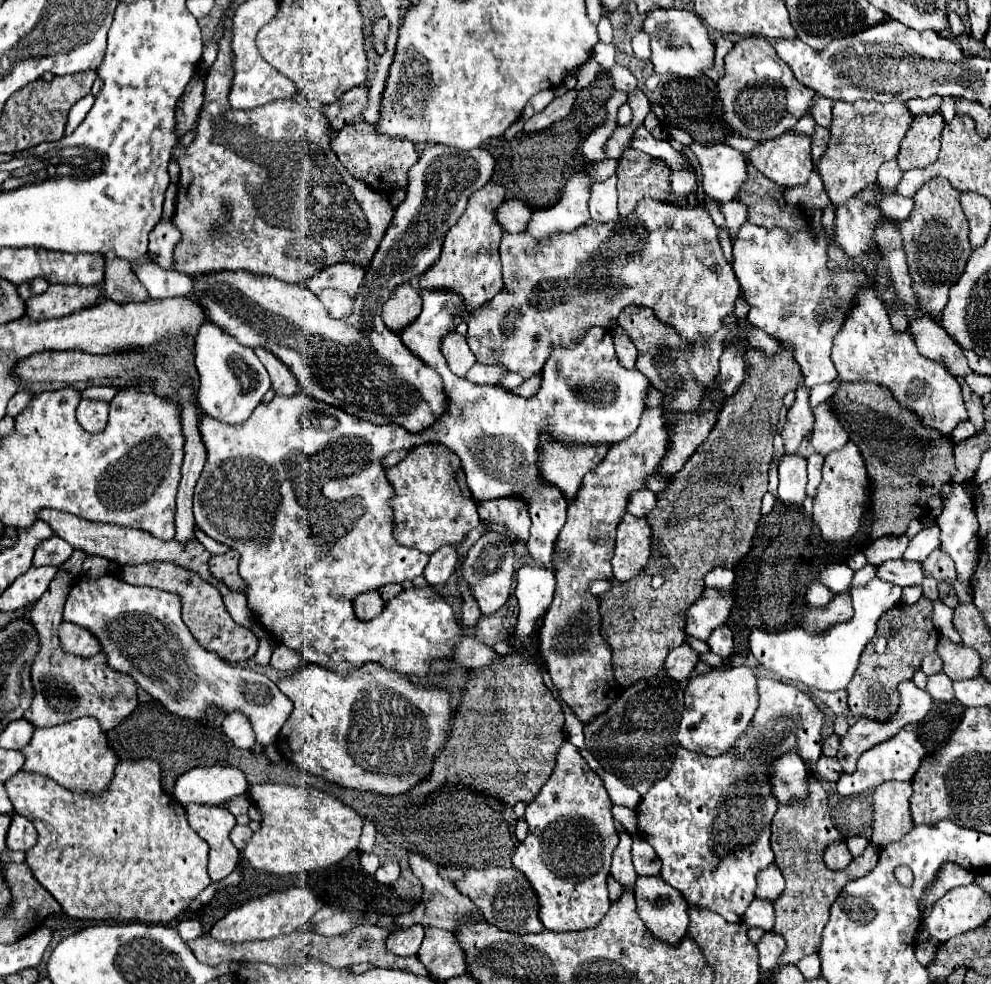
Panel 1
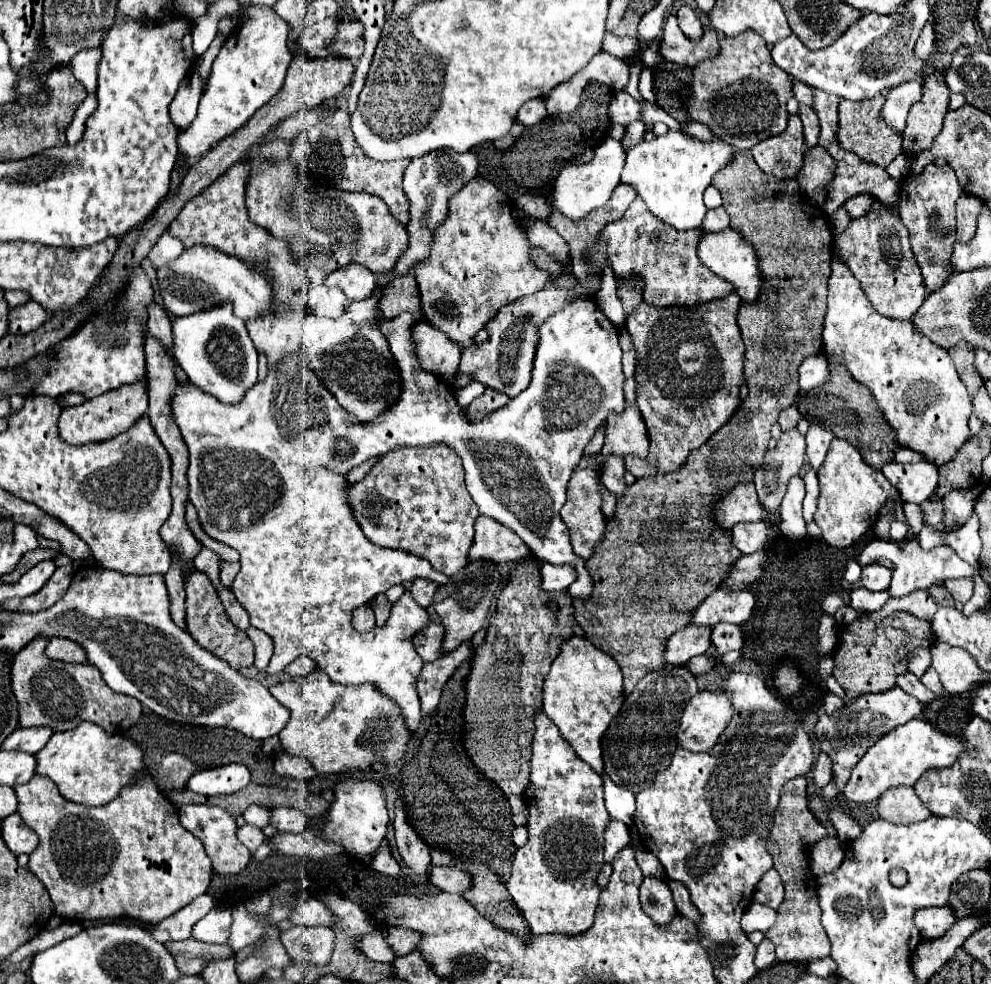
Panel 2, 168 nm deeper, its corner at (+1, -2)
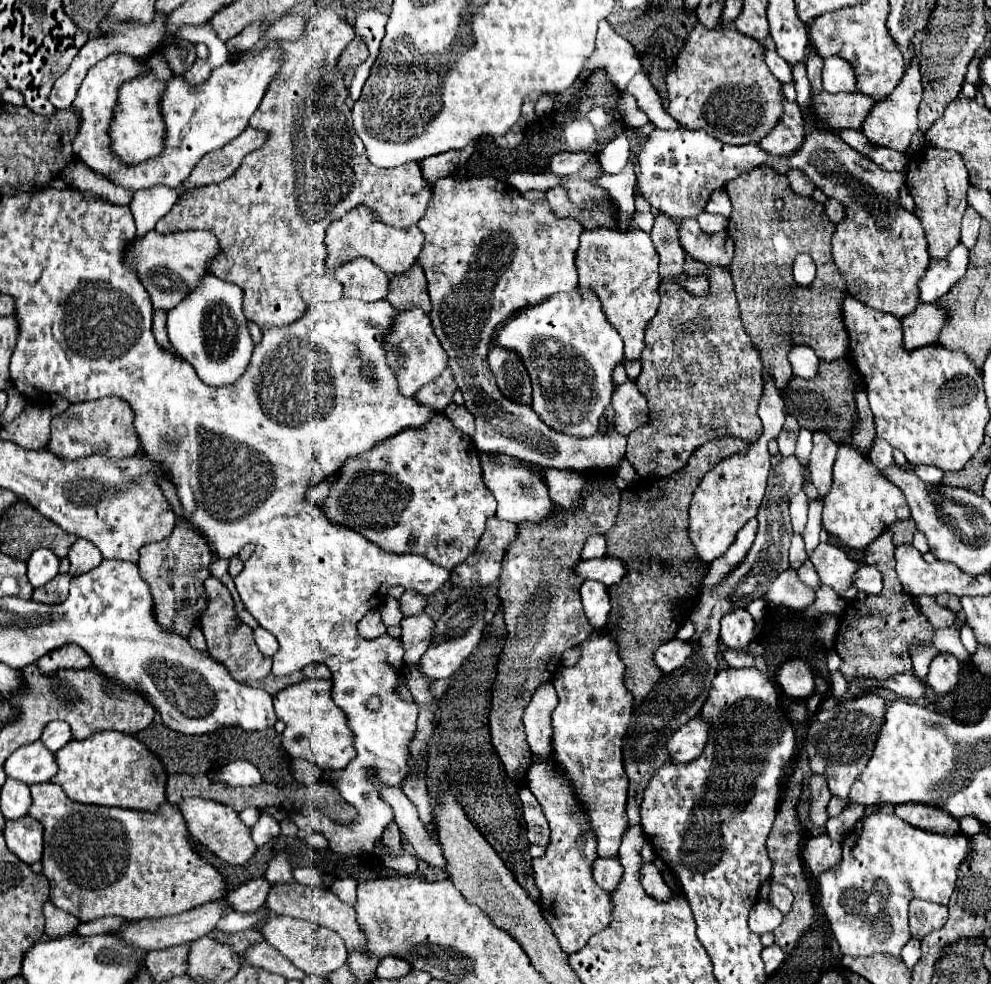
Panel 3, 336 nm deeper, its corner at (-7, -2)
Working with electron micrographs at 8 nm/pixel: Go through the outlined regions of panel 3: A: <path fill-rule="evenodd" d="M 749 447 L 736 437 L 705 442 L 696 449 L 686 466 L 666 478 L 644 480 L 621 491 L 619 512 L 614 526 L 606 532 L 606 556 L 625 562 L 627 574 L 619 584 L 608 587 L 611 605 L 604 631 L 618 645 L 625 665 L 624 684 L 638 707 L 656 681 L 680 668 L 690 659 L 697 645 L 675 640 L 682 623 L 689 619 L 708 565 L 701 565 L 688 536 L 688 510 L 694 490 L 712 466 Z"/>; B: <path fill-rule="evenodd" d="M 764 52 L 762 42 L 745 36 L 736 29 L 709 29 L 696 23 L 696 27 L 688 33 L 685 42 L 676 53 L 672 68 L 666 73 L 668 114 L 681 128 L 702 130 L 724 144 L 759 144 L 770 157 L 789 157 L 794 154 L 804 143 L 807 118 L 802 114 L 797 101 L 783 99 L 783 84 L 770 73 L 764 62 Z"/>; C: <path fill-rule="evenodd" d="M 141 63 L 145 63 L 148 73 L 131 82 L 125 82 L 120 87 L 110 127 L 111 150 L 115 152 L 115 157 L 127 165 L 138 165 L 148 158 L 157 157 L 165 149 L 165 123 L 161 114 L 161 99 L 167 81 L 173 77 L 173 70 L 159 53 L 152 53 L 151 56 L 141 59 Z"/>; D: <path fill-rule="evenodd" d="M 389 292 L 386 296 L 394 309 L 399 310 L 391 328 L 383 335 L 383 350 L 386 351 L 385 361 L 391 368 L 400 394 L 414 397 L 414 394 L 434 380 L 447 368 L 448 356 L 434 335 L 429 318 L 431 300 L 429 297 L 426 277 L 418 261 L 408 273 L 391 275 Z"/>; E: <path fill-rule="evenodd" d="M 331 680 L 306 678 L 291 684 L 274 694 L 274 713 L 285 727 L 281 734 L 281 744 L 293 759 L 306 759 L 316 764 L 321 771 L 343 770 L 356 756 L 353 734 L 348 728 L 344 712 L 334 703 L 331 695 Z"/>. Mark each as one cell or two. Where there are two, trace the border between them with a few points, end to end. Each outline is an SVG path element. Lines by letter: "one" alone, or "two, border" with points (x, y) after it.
A: two, border (673, 639), (664, 641), (653, 652), (653, 661), (662, 674)
B: two, border (782, 98), (781, 116), (759, 143)
C: one
D: two, border (399, 311), (415, 306), (428, 313)
E: one

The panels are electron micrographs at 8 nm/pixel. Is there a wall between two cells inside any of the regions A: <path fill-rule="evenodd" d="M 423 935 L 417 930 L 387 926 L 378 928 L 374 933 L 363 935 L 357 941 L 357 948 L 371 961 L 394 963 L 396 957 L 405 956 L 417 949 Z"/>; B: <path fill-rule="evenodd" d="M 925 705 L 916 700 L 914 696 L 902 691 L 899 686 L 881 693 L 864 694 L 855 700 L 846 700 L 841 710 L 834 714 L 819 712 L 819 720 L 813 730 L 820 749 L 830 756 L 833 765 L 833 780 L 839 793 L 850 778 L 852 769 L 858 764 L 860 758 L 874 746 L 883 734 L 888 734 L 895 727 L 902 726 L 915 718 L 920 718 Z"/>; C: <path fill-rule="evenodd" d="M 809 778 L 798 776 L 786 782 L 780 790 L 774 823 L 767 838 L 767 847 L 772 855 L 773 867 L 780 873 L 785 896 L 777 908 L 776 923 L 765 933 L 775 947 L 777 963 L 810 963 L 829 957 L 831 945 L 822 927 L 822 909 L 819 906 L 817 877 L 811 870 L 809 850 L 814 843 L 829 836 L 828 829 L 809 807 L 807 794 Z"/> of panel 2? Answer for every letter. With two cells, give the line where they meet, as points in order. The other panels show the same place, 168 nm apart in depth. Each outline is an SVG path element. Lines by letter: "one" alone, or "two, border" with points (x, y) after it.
A: two, border (380, 928), (379, 930), (383, 938), (397, 956)
B: one
C: one

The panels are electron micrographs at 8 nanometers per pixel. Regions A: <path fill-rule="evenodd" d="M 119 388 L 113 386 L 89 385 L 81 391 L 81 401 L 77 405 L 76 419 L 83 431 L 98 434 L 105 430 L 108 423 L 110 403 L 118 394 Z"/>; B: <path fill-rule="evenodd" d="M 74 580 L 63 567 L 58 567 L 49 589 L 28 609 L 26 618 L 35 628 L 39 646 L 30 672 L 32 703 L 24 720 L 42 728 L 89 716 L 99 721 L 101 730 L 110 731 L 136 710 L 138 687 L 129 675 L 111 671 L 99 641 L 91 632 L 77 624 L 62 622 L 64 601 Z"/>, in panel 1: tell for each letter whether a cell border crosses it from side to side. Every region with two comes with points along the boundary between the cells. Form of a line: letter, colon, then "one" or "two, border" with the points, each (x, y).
A: two, border (81, 399), (98, 398), (109, 403)
B: two, border (62, 623), (57, 628), (57, 637), (64, 651), (81, 657), (100, 651)

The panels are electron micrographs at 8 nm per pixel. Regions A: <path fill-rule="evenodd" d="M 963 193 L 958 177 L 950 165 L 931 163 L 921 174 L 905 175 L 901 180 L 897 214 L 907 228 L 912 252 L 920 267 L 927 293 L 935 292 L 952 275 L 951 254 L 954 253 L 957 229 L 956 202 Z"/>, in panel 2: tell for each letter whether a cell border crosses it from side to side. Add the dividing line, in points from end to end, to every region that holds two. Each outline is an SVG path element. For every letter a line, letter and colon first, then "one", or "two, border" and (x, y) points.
A: one

